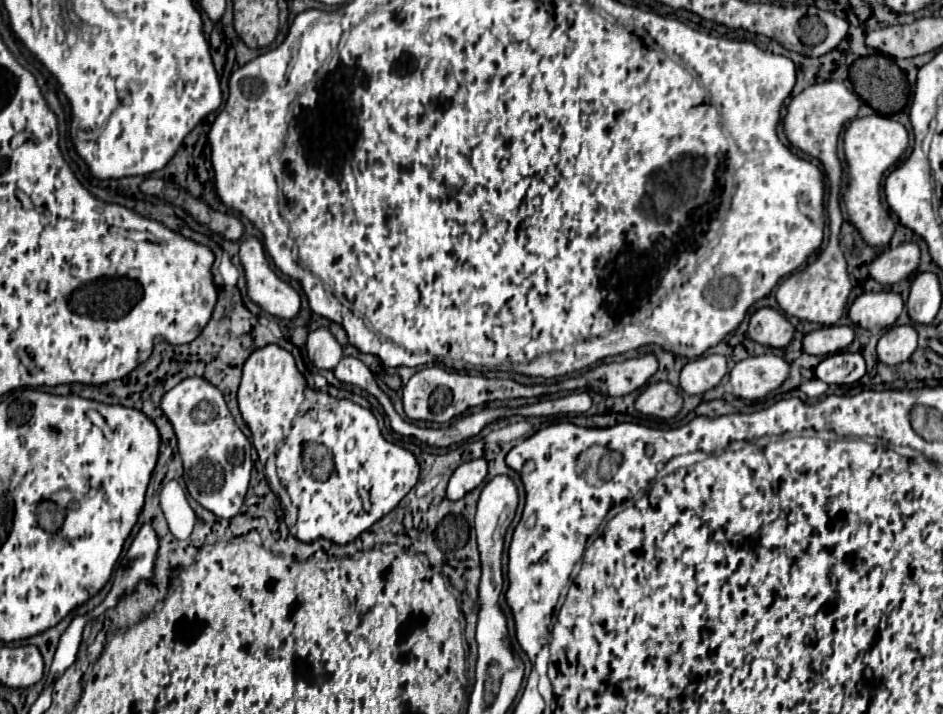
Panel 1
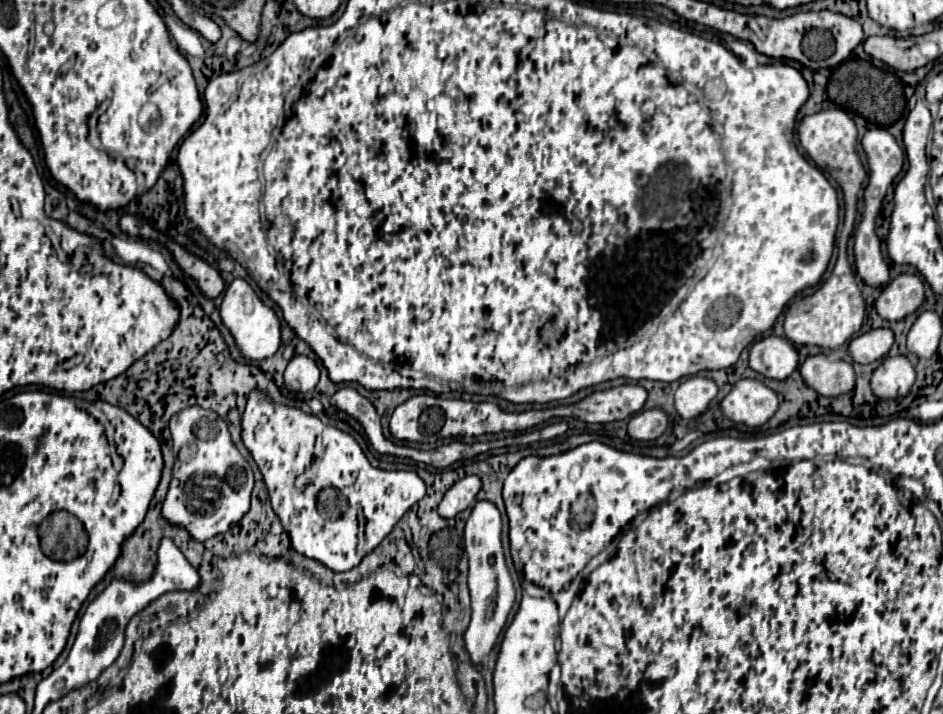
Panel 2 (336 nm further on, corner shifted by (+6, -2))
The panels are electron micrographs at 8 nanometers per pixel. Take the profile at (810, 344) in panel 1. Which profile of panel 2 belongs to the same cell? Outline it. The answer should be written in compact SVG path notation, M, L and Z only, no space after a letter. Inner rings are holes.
M824 354L806 358L806 362L800 366L800 374L808 388L826 398L838 398L842 394L848 394L856 384L852 364L844 360L830 360Z

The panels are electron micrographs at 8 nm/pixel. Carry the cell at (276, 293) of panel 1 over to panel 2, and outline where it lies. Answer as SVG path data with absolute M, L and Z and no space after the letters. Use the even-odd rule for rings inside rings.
M236 278L226 294L224 294L224 300L220 304L220 316L222 316L222 322L224 326L230 330L230 334L234 336L236 340L236 346L240 350L240 354L246 358L246 360L252 360L252 362L258 362L258 360L264 360L264 358L270 358L276 354L276 350L280 348L280 320L276 318L274 310L268 308L256 294L254 290L250 288L248 282L244 282L242 278Z

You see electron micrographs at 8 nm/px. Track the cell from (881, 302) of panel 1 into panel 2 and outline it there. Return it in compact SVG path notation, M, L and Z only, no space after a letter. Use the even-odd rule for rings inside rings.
M880 328L852 338L848 352L852 360L858 364L872 364L888 356L892 344L894 344L894 334L888 328Z

